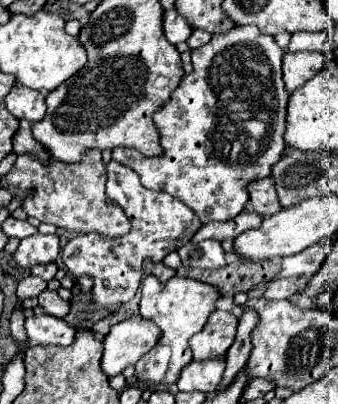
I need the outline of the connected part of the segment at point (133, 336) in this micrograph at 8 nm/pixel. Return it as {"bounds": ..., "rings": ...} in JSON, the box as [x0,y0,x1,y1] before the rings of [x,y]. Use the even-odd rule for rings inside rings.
{"bounds":[101,316,159,378],"rings":[[[141,316],[127,318],[111,326],[103,344],[101,372],[109,378],[121,374],[127,366],[133,366],[143,354],[147,354],[155,340],[159,338],[159,328]]]}

